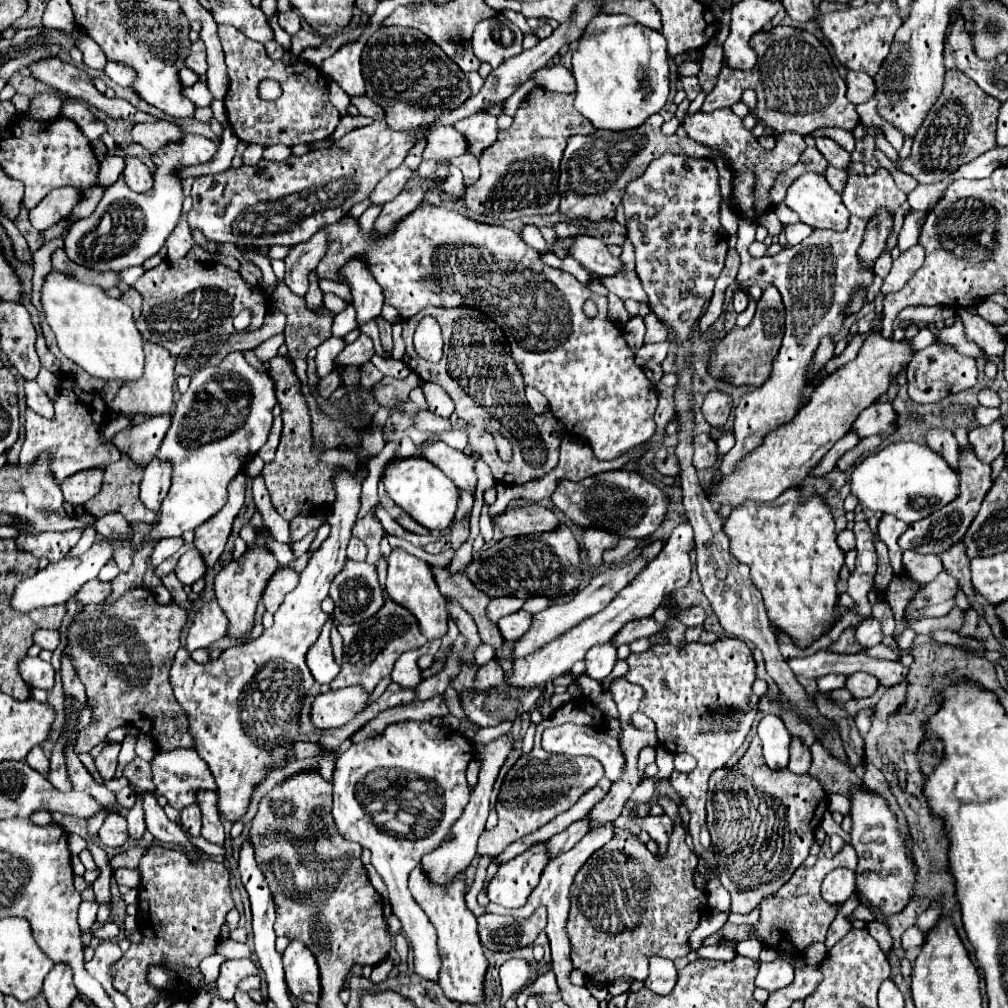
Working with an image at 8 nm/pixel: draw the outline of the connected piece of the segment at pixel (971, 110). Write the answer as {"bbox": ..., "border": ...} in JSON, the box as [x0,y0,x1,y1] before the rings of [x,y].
{"bbox":[898,70,1002,184],"border":[[[946,70],[942,96],[938,98],[938,102],[928,112],[922,128],[918,130],[918,134],[914,138],[910,156],[900,162],[898,170],[902,170],[902,172],[910,174],[912,178],[916,178],[918,184],[934,184],[934,182],[940,182],[944,178],[944,170],[954,170],[956,166],[968,164],[968,162],[976,160],[978,156],[982,156],[984,152],[992,150],[996,146],[997,118],[1000,106],[1002,104],[994,96],[986,94],[974,80],[970,80],[960,70]]]}

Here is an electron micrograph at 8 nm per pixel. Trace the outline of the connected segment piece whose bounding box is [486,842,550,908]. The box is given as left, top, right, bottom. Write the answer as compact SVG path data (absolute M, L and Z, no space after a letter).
M538 842L538 846L500 864L496 876L488 882L488 900L504 908L524 906L548 860L550 854L546 854L546 844Z

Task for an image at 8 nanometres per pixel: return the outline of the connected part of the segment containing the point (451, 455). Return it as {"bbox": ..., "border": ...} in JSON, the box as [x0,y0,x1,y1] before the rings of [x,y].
{"bbox":[418,442,476,492],"border":[[[422,442],[418,446],[422,456],[436,464],[460,490],[474,492],[476,476],[474,476],[474,462],[460,450],[450,448],[444,442]]]}

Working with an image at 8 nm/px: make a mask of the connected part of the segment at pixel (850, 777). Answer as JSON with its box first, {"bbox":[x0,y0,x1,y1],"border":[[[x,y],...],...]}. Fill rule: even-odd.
{"bbox":[810,742,862,796],"border":[[[814,742],[812,748],[812,766],[810,774],[824,782],[824,788],[828,788],[828,794],[844,794],[848,796],[850,786],[862,786],[862,770],[854,770],[852,766],[846,766],[844,762],[832,758],[820,742]]]}

